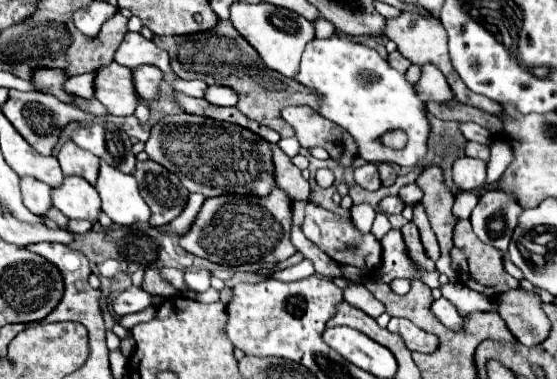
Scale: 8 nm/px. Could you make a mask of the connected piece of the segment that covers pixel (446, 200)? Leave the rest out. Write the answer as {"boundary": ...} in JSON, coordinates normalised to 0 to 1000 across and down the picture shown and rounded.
{"boundary":[[[772,435],[754,456],[747,472],[754,499],[761,504],[758,536],[765,546],[772,594],[786,625],[794,678],[783,689],[783,710],[797,726],[804,726],[808,741],[822,736],[819,715],[808,704],[808,657],[811,657],[811,609],[819,594],[819,573],[811,567],[811,541],[815,541],[815,509],[801,493],[797,483],[797,456],[794,441]]]}

